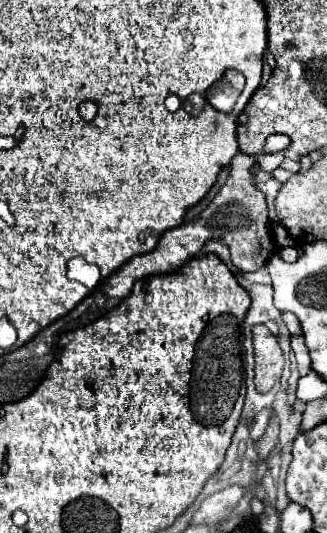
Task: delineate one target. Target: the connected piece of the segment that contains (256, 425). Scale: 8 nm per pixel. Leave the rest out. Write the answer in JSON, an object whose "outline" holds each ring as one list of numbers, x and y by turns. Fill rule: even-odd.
{"outline":[[265,409,261,411,253,421,251,421,251,437,253,441,261,439,261,435,265,433,265,427,267,427,267,421,269,421,269,415,271,415,271,409],[263,431,263,433,261,433]]}

